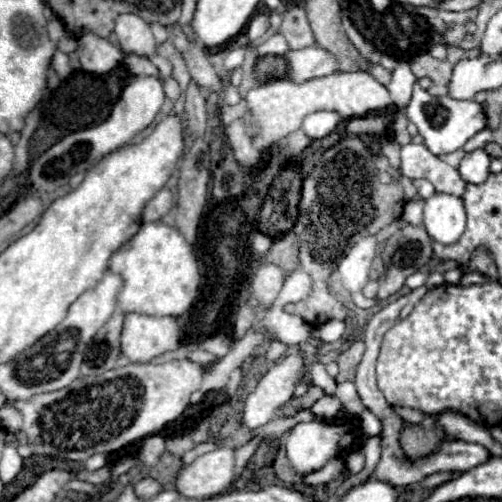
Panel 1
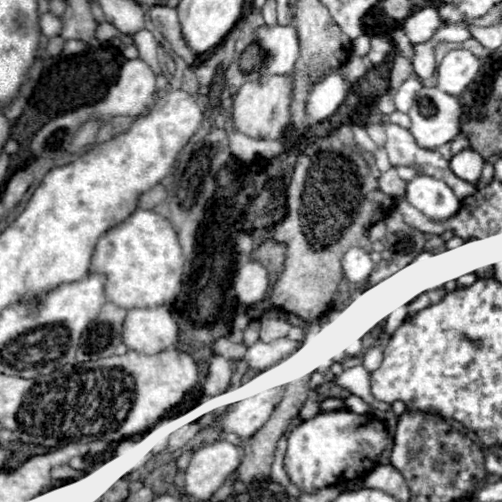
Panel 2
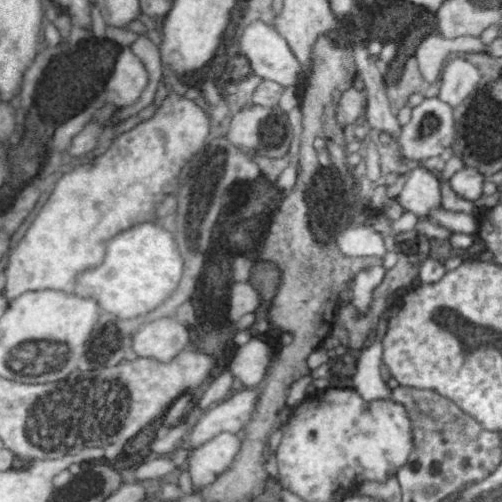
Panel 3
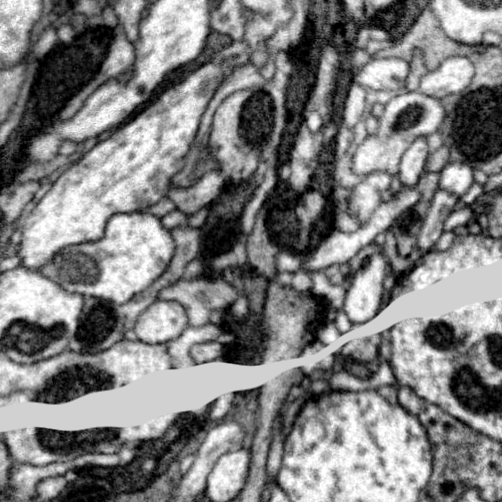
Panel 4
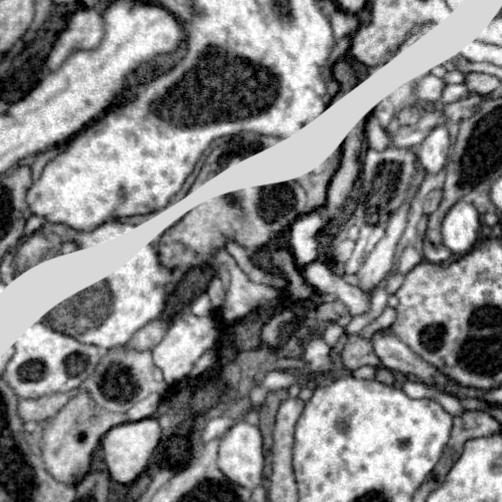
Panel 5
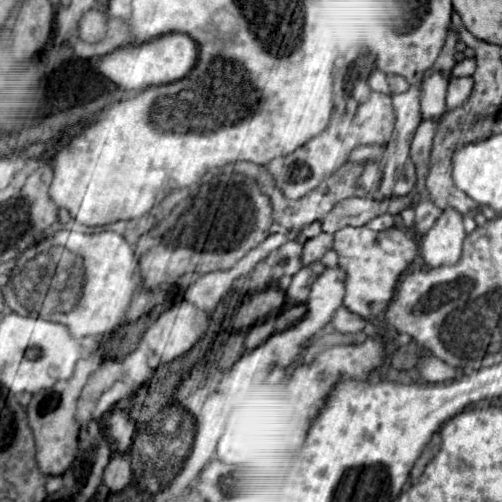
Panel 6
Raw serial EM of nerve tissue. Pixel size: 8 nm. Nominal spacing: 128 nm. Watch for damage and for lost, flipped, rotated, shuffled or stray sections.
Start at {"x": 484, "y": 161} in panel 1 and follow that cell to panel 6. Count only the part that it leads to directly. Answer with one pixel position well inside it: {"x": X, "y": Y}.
{"x": 442, "y": 247}

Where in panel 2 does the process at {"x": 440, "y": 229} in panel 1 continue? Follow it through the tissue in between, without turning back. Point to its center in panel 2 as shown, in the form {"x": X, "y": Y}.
{"x": 433, "y": 197}

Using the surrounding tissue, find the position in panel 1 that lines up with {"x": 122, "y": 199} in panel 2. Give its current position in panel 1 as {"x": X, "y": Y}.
{"x": 129, "y": 212}

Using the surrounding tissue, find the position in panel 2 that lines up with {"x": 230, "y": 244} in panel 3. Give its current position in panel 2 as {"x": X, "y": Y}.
{"x": 225, "y": 235}

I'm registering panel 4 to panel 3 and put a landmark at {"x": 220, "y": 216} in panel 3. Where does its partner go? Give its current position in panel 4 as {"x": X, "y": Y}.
{"x": 213, "y": 194}

